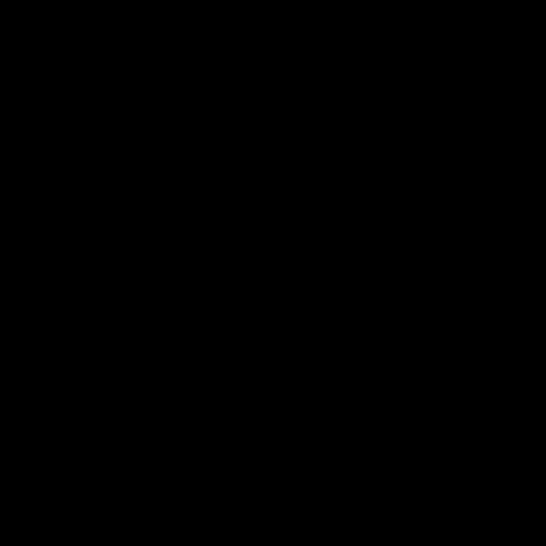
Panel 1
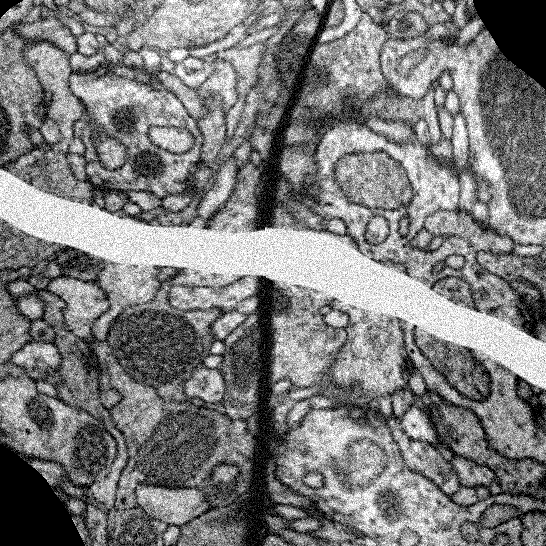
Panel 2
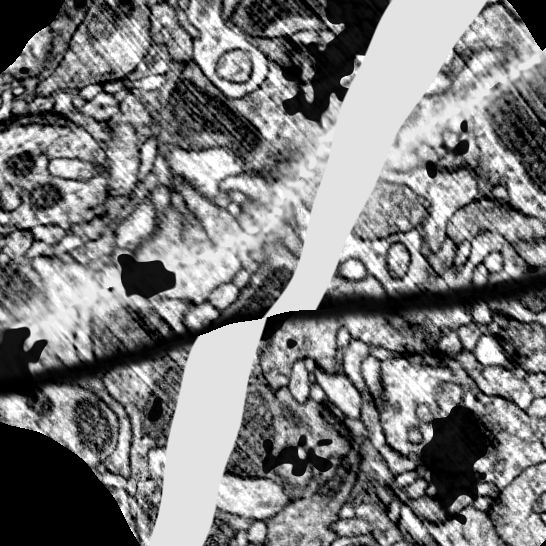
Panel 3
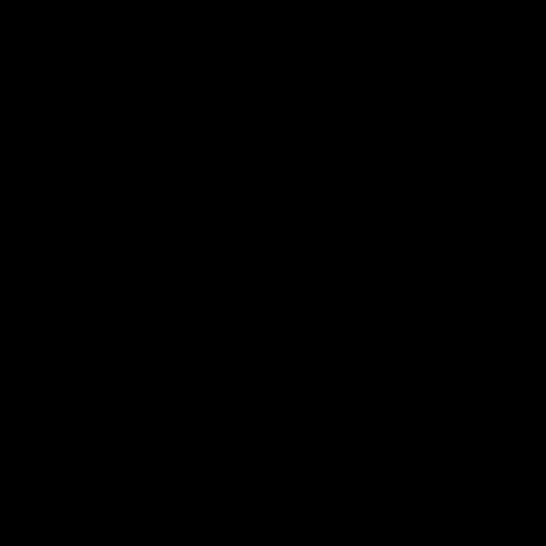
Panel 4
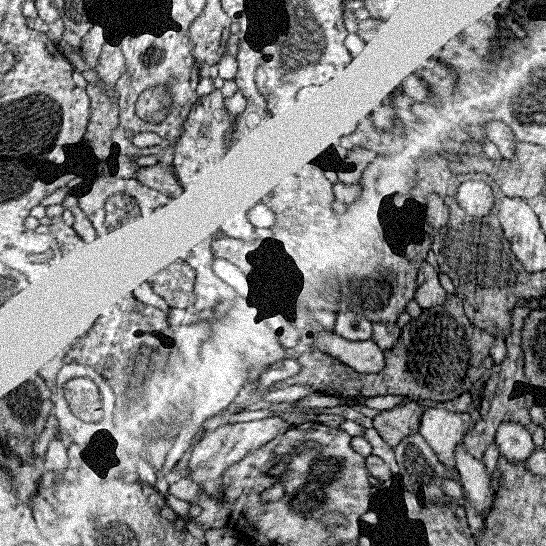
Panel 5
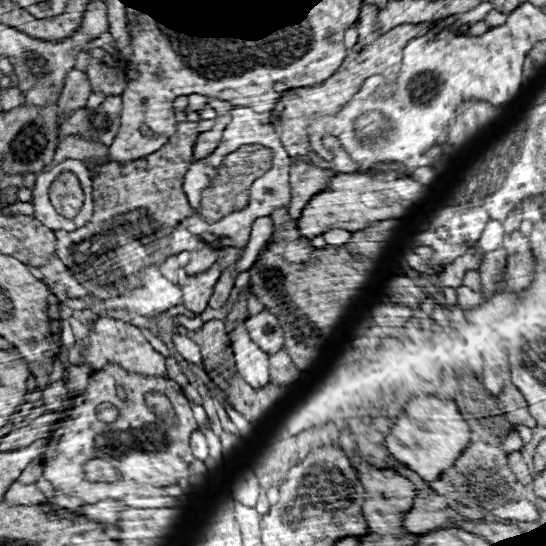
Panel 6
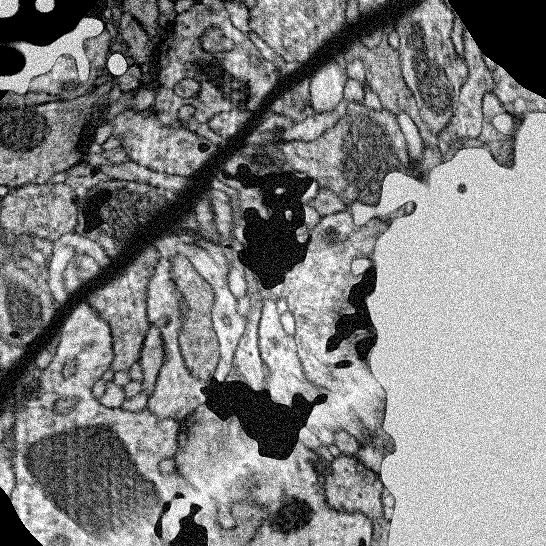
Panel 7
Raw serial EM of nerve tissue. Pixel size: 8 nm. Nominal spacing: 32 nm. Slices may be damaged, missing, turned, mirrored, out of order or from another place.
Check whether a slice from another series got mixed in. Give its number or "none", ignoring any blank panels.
none

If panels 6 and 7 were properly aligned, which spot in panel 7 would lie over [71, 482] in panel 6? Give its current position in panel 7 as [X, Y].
[203, 21]

